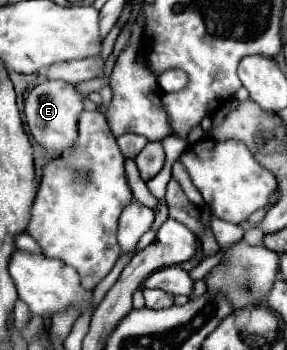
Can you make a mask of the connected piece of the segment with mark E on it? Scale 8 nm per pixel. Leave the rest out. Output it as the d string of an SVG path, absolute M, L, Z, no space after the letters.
M47 79L39 83L25 99L25 121L29 125L29 133L35 141L51 153L51 157L59 157L65 149L73 147L77 141L77 119L83 111L85 95L77 89L77 85L61 81L61 79Z

